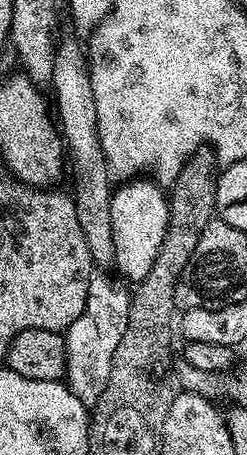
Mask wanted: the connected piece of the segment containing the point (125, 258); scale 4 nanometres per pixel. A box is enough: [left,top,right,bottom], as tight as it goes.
[111,180,168,284]

